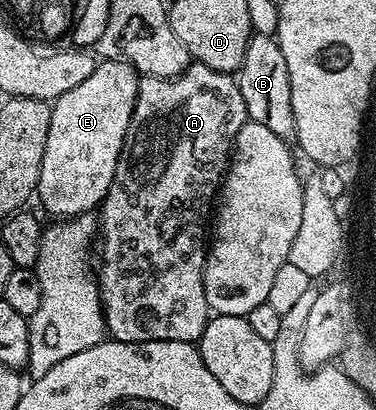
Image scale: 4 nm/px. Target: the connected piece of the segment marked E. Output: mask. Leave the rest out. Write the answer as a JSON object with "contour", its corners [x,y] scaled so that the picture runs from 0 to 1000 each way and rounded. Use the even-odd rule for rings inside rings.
{"contour":[[[327,144],[279,149],[261,168],[247,168],[205,217],[162,227],[136,251],[130,334],[120,334],[120,383],[109,383],[109,432],[98,459],[98,485],[149,537],[197,534],[205,524],[250,517],[290,471],[301,422],[311,412],[316,376],[354,285],[354,256],[364,246],[372,180]]]}

